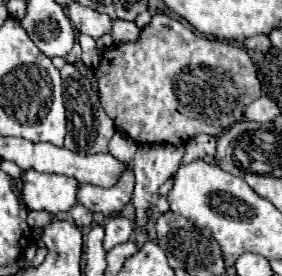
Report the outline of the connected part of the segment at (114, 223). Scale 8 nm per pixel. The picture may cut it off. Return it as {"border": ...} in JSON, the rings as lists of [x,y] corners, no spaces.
{"border":[[[119,214],[113,216],[105,224],[105,240],[103,240],[105,250],[111,250],[119,242],[127,242],[131,234],[133,234],[133,222],[129,222],[125,216],[119,216]]]}

